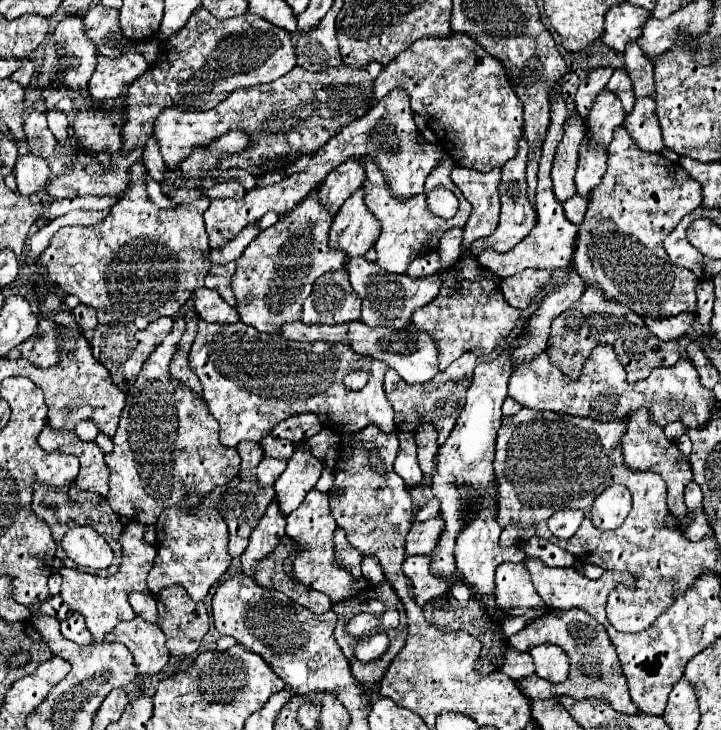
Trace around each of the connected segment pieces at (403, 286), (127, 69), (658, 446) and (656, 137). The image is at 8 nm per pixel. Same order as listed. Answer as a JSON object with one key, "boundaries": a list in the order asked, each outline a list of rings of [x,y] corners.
{"boundaries":[[[[363,256],[351,258],[347,262],[347,272],[353,290],[361,298],[361,322],[367,326],[389,326],[389,328],[405,328],[411,324],[411,314],[429,304],[441,288],[441,278],[437,274],[425,278],[411,278],[407,274],[387,274],[379,270],[377,264],[369,264]]],[[[131,46],[127,50],[127,54],[123,54],[121,58],[105,58],[105,56],[99,56],[99,64],[89,80],[89,94],[95,102],[103,102],[103,100],[109,100],[109,98],[119,98],[127,92],[127,88],[149,68],[149,64],[145,62],[145,58],[135,50],[135,46]]],[[[635,410],[627,416],[627,432],[621,438],[621,452],[625,458],[627,468],[639,470],[639,472],[657,472],[665,484],[667,484],[667,508],[673,516],[681,518],[687,514],[687,506],[683,500],[683,488],[693,480],[691,464],[689,460],[679,452],[677,444],[667,440],[661,426],[655,426],[649,422],[651,414],[647,410]]],[[[639,98],[633,106],[633,110],[627,114],[623,126],[631,134],[631,138],[637,142],[641,150],[647,152],[663,152],[663,140],[661,140],[661,126],[655,116],[655,100],[653,98]]]]}

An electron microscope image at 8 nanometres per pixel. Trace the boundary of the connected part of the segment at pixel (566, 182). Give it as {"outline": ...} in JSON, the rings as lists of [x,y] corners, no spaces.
{"outline":[[[569,116],[565,122],[565,136],[561,144],[557,146],[555,162],[553,162],[553,192],[559,202],[565,202],[567,198],[575,196],[575,182],[573,174],[577,170],[577,160],[579,160],[579,142],[583,138],[583,122],[577,116]]]}

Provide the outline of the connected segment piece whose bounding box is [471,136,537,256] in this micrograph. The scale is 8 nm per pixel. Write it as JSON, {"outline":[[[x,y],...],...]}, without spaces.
{"outline":[[[525,136],[521,138],[519,142],[519,150],[517,150],[517,156],[513,160],[509,160],[503,168],[501,168],[501,184],[499,184],[499,198],[501,198],[501,220],[499,220],[499,226],[497,230],[489,236],[489,238],[483,238],[483,240],[477,240],[473,242],[471,246],[471,254],[473,256],[479,256],[483,250],[487,248],[493,248],[497,252],[509,252],[513,246],[517,246],[529,232],[531,228],[535,226],[537,222],[537,214],[535,214],[535,208],[529,204],[527,200],[527,182],[525,182],[525,166],[527,166],[527,140]]]}

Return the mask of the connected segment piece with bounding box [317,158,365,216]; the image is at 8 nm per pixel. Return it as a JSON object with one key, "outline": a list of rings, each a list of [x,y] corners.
{"outline":[[[351,158],[327,176],[327,180],[319,188],[317,198],[319,198],[321,206],[325,206],[325,210],[331,216],[335,216],[339,212],[339,208],[343,206],[343,202],[355,190],[359,190],[363,186],[363,180],[365,180],[363,166],[359,164],[357,158]]]}

